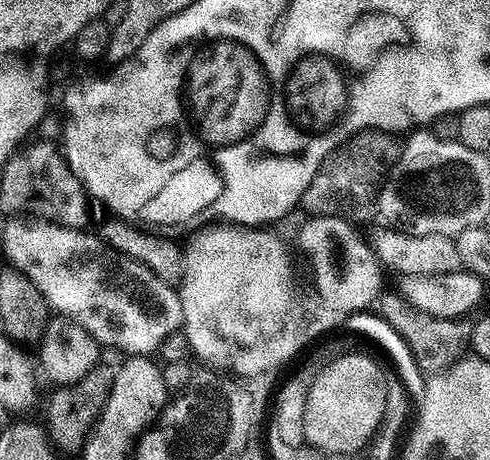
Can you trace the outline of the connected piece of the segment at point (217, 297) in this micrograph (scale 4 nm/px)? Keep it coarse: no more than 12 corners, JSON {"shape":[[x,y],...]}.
{"shape":[[257,226],[182,245],[194,357],[245,373],[304,344],[288,256]]}

